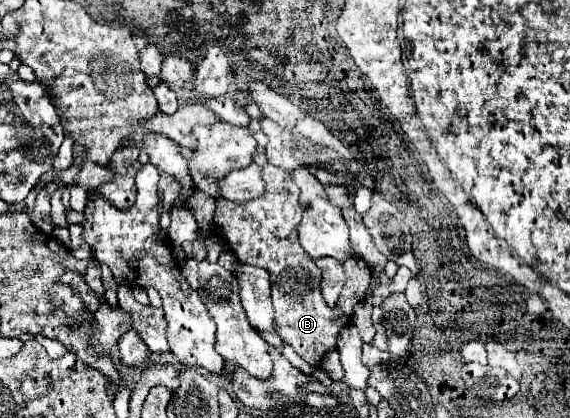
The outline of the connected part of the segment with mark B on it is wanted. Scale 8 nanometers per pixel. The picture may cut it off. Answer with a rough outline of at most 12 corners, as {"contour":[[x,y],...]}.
{"contour":[[261,169],[263,197],[219,199],[217,235],[269,271],[275,331],[319,365],[369,287],[343,263],[337,305],[299,243],[291,173]]}

